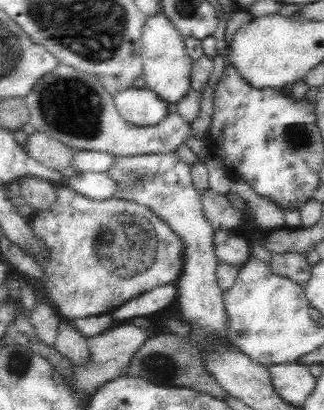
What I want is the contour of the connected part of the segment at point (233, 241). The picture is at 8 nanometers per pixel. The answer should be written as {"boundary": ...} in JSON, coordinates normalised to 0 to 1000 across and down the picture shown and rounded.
{"boundary":[[[660,561],[657,602],[676,639],[719,644],[731,651],[747,649],[775,622],[772,588],[731,563]]]}

